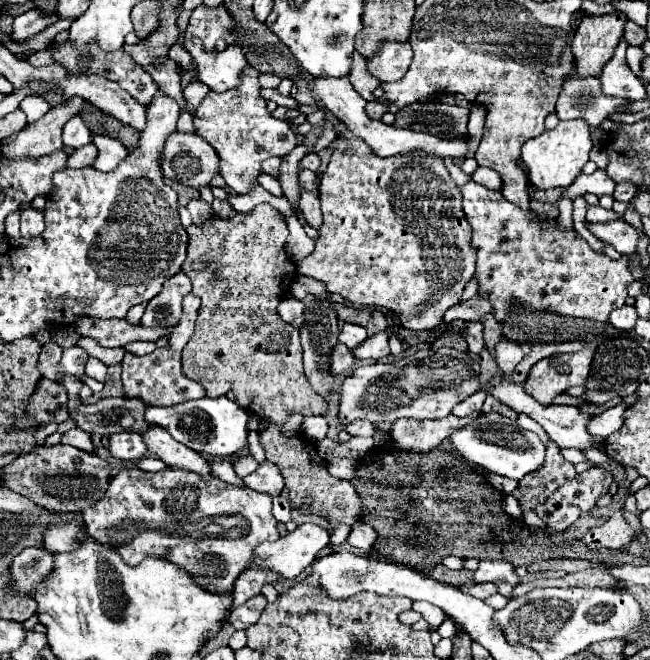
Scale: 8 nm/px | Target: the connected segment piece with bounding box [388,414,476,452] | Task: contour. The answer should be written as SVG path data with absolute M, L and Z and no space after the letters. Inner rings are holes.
M454 414L440 418L440 420L414 420L414 418L402 418L392 424L390 438L394 444L402 450L414 450L414 452L428 452L440 446L440 442L446 438L450 428L458 428L474 420L470 418L456 418Z

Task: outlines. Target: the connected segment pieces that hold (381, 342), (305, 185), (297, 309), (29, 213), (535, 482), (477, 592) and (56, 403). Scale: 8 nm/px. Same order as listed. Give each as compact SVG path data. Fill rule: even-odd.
M386 328L384 332L378 332L374 336L370 336L368 340L364 340L358 348L354 348L354 356L358 360L364 360L364 358L374 358L374 360L380 360L384 356L390 354L390 346L388 346L388 338L390 338L390 330Z
M300 168L300 172L298 172L298 184L300 184L302 190L316 192L318 190L318 176L316 176L316 172Z
M284 298L278 306L278 314L282 316L282 320L296 328L300 328L302 324L302 310L304 310L304 304L298 298Z
M26 206L24 210L20 210L20 214L22 214L22 218L20 218L20 234L22 234L22 238L40 236L42 230L46 228L42 212Z
M550 442L546 448L546 460L542 468L524 476L518 482L520 508L524 512L526 510L534 512L536 506L544 504L552 496L552 492L556 492L568 480L574 480L574 476L576 476L574 464L566 462L560 454L560 448L554 442Z
M484 582L484 584L474 584L474 586L468 586L468 588L462 588L464 592L472 592L472 596L476 598L488 598L492 594L498 592L498 586L494 582Z
M42 378L30 398L30 416L26 420L18 420L18 428L30 428L30 424L44 426L48 422L64 422L68 418L66 402L68 398L64 386Z

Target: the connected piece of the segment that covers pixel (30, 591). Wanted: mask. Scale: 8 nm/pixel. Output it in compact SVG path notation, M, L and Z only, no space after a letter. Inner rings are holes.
M24 548L14 556L10 574L16 582L10 586L14 596L34 596L36 584L46 580L54 572L54 552L46 548Z

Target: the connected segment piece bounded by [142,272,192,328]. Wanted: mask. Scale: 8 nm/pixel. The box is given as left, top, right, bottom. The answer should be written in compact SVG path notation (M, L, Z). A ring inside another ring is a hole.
M184 272L172 276L158 296L154 296L142 316L142 326L146 328L170 328L182 318L182 298L192 290L192 282Z

